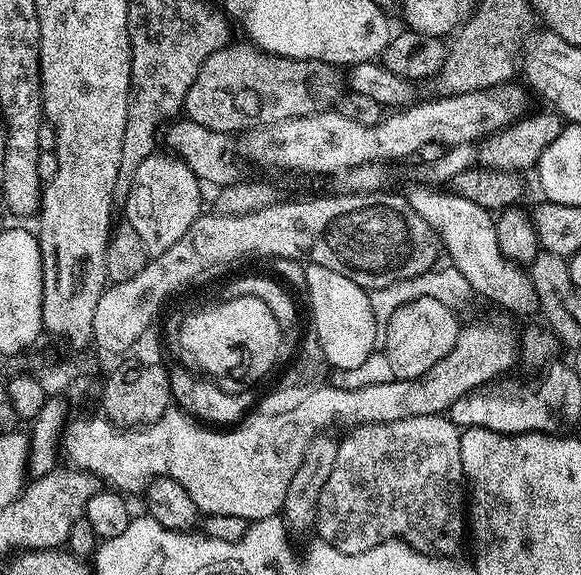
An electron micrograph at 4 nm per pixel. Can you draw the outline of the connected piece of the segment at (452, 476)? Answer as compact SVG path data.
M429 414L428 416L412 416L408 420L392 420L391 422L373 422L367 426L356 426L349 431L350 434L345 439L344 437L339 441L338 444L338 455L336 456L336 468L332 468L332 476L328 476L328 484L324 484L324 492L320 492L320 502L318 504L318 521L316 523L316 534L321 541L328 543L332 548L336 548L341 554L363 554L368 552L372 548L376 548L382 542L407 542L412 549L418 551L420 554L429 554L431 556L437 556L439 558L454 558L457 555L457 550L462 546L462 534L467 533L468 530L468 487L466 485L466 473L462 467L462 461L460 460L460 440L462 439L459 427L454 427L449 422L449 417L440 414Z

